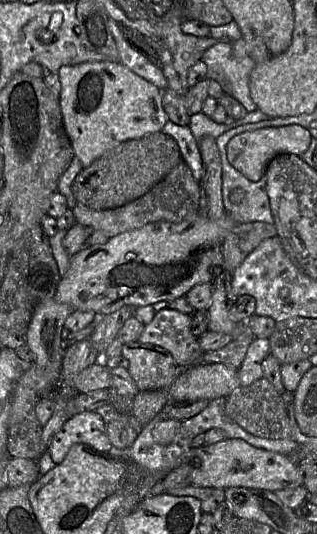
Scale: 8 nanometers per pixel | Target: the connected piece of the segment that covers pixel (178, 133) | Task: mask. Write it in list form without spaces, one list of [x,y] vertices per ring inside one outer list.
[[[167,121],[161,131],[177,142],[183,161],[189,166],[193,177],[200,182],[202,178],[202,159],[198,144],[189,126],[179,126]]]

